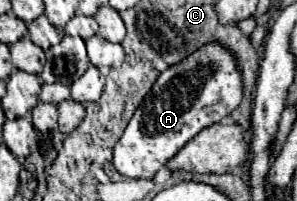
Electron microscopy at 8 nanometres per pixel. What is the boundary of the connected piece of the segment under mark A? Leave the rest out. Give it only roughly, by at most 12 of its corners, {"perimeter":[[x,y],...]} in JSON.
{"perimeter":[[218,41],[158,75],[114,147],[152,179],[240,105],[242,73]]}

